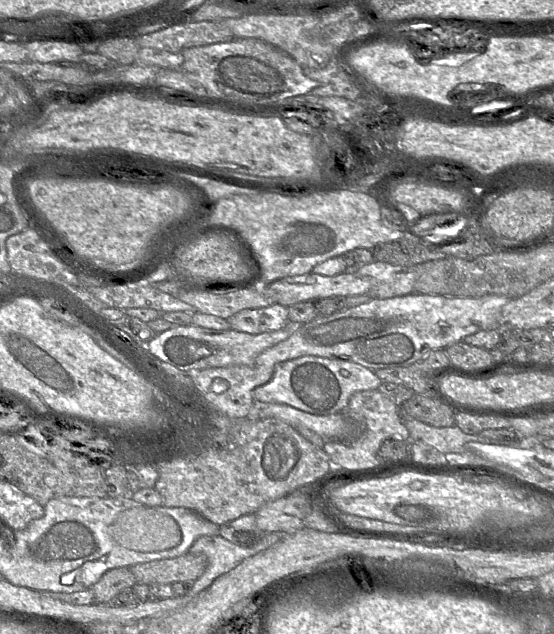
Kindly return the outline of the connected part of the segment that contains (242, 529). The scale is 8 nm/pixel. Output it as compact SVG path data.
M245 514L219 527L219 534L224 539L242 547L253 546L264 535L256 524L255 514Z

